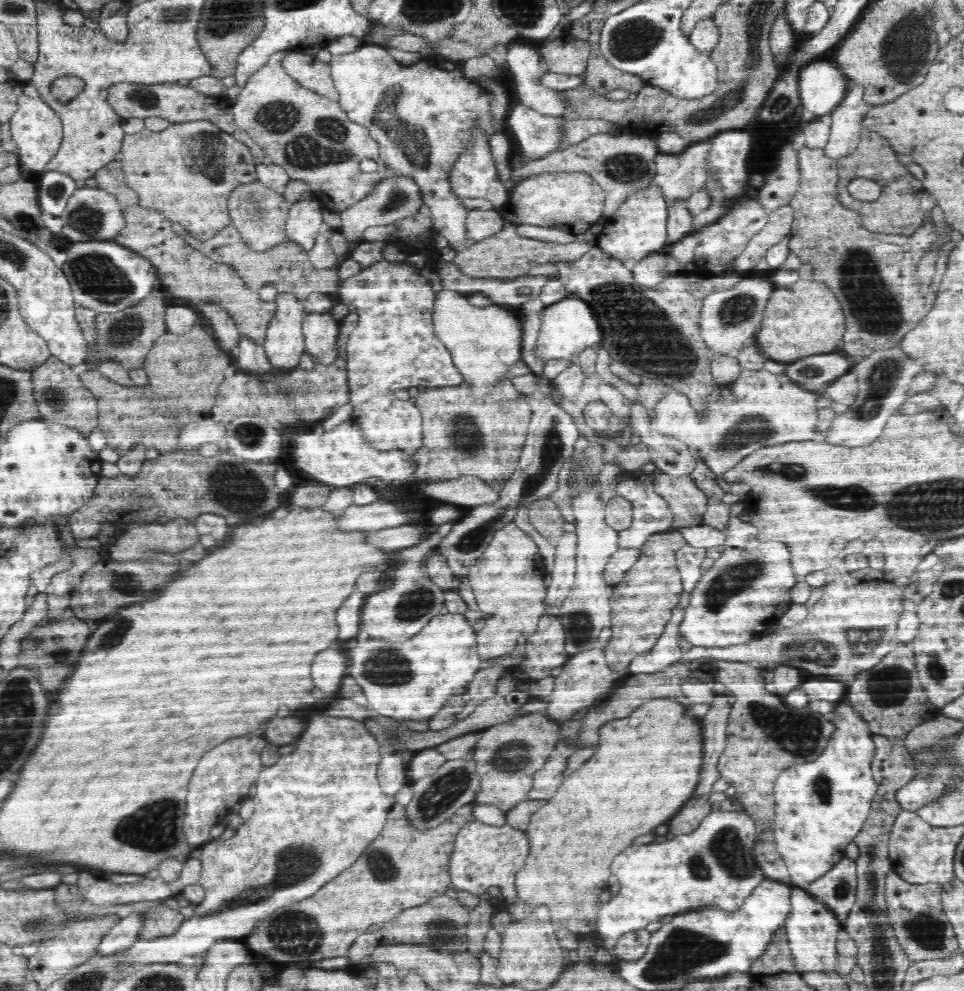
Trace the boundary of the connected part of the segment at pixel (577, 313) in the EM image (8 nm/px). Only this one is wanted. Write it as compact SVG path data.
M568 296L547 306L542 311L541 329L536 341L535 354L544 361L548 359L569 359L585 348L597 349L602 342L603 333L592 309L586 301L576 296Z

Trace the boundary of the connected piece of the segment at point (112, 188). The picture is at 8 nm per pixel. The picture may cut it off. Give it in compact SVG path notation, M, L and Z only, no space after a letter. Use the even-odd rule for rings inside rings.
M120 153L114 160L111 160L106 166L96 171L93 176L98 184L98 188L113 195L120 204L120 209L126 209L130 205L139 203L139 198L128 187L124 171L122 171L122 161L120 161Z

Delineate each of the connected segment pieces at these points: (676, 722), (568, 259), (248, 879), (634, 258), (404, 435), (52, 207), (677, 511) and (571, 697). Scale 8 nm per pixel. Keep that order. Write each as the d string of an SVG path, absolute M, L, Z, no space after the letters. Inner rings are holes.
M666 698L650 700L642 704L632 716L604 724L600 730L600 748L590 760L580 770L574 771L574 774L558 788L556 796L550 798L548 804L542 806L530 819L525 830L530 845L528 858L525 860L524 868L515 876L516 902L503 906L498 904L494 908L506 908L505 911L512 916L512 922L516 922L524 920L526 914L534 912L534 908L544 904L552 912L552 924L556 930L566 928L572 934L590 936L598 940L596 918L600 900L598 896L584 894L602 894L608 886L608 878L612 876L610 864L614 856L628 848L638 836L648 834L656 826L668 822L692 798L702 770L700 726L696 720L684 714L682 704ZM674 766L678 766L678 780L672 780Z
M506 223L506 226L494 236L475 242L472 246L466 247L456 253L453 263L460 267L466 276L474 278L518 278L526 275L534 265L546 263L574 263L583 255L586 255L594 245L590 242L574 241L570 244L560 244L524 238L518 235L517 226L513 223Z
M312 716L306 732L298 740L298 750L282 756L274 766L262 770L256 784L256 794L252 798L256 804L256 814L252 814L252 818L238 828L234 838L210 840L200 846L202 872L199 885L205 890L205 898L194 905L190 920L180 924L170 938L136 940L134 946L123 951L120 958L116 956L118 965L122 969L141 968L148 963L183 962L186 958L203 956L216 940L242 938L254 932L257 921L292 902L316 894L326 882L350 868L366 846L380 836L386 824L386 814L394 806L392 798L386 798L376 780L380 758L380 744L364 730L360 722L350 718Z
M654 184L642 192L630 194L610 218L605 218L604 228L596 238L596 246L610 257L628 264L642 261L652 252L670 246L667 233L668 208L664 194Z
M378 394L376 400L363 402L362 406L354 407L351 420L362 430L368 446L376 450L404 450L413 453L422 446L422 417L418 407L410 400L398 399L392 394ZM414 418L414 420L412 420Z
M46 170L38 176L38 195L40 209L53 217L60 217L67 208L68 200L75 194L80 184L71 176L57 170Z
M656 472L654 490L668 503L674 517L674 527L694 528L702 524L702 516L707 511L709 500L692 477L674 477Z
M598 648L574 654L566 664L564 664L564 672L556 678L556 686L549 696L550 702L545 714L548 718L560 723L570 720L570 718L580 709L592 704L594 698L599 696L600 692L608 691L610 684L616 683L617 676L612 676L612 672L608 672L608 664L604 660L604 652Z

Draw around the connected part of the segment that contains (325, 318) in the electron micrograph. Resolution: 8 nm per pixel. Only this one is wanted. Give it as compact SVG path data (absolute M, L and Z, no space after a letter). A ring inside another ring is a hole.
M310 313L303 318L305 352L318 363L329 365L337 356L338 324L331 313Z

